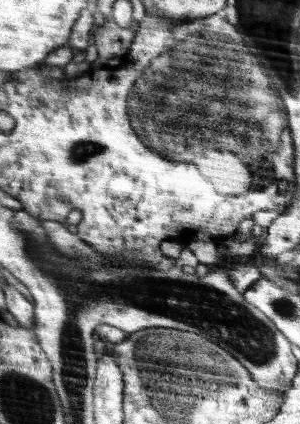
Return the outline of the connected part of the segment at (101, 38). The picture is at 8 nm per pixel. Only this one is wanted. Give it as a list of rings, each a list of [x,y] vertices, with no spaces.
[[[114,20],[107,21],[94,33],[98,57],[90,66],[91,71],[95,71],[106,66],[106,61],[112,57],[119,56],[124,58],[131,49],[135,39],[134,28],[118,27]]]

